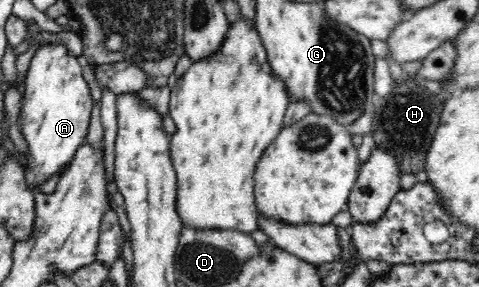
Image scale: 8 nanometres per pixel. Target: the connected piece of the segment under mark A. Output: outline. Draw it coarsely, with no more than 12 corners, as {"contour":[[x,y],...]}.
{"contour":[[40,46],[20,116],[28,188],[57,177],[93,111],[77,56]]}

